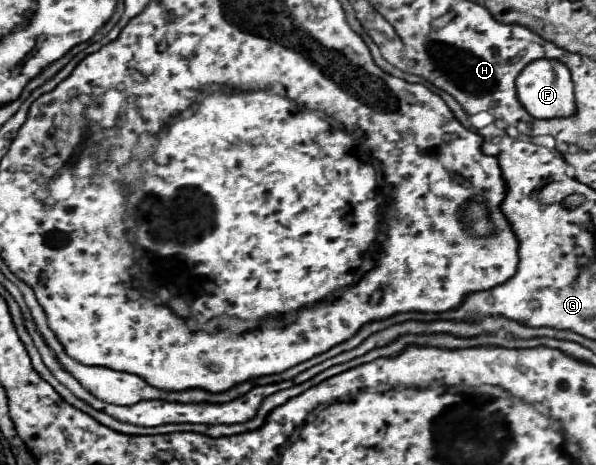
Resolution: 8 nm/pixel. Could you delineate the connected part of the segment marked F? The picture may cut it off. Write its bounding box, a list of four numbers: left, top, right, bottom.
[515,58,575,118]

